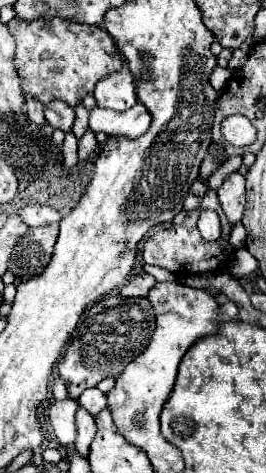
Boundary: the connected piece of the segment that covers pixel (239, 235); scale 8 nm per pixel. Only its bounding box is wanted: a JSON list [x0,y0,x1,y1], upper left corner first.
[230,223,246,249]

